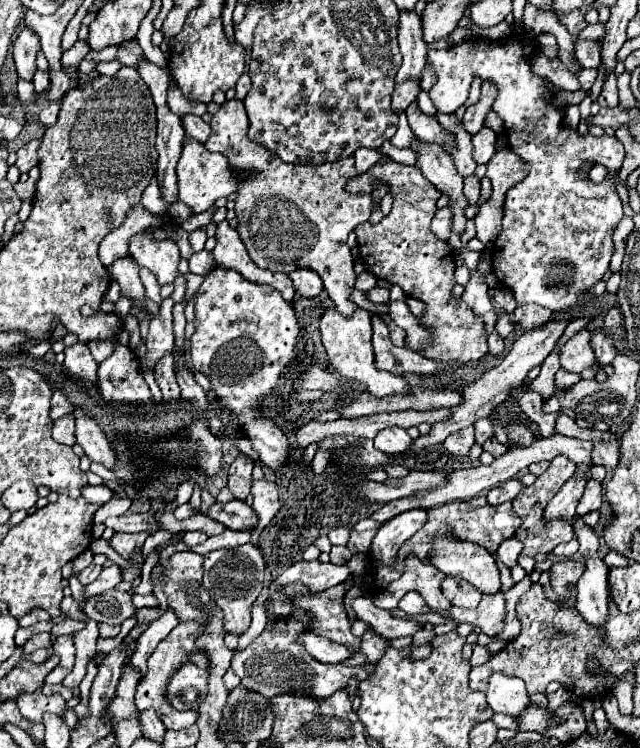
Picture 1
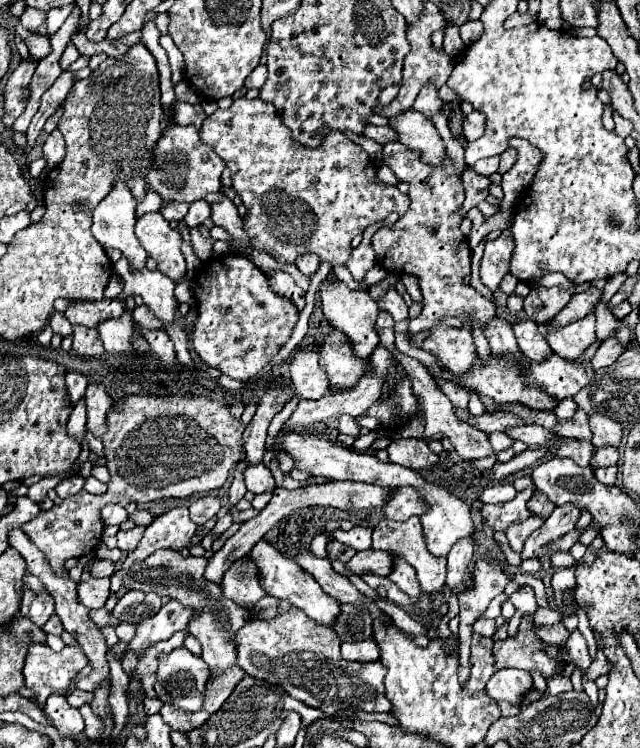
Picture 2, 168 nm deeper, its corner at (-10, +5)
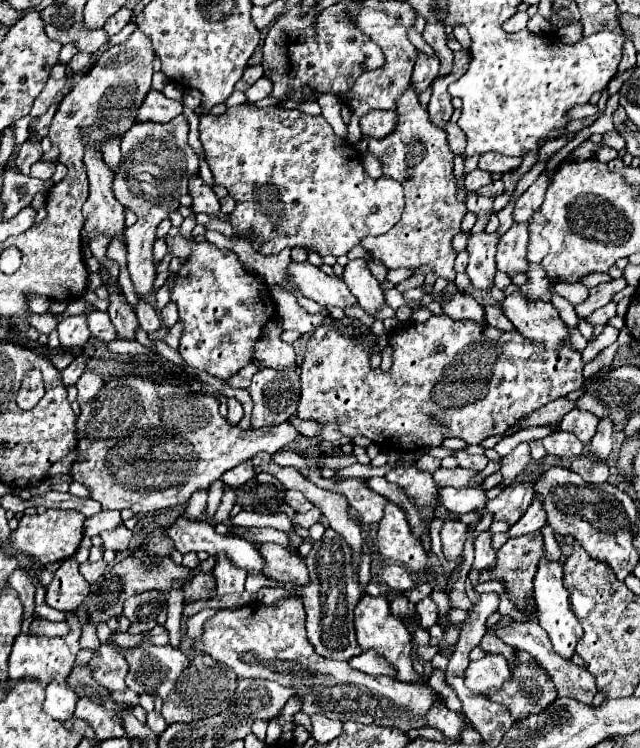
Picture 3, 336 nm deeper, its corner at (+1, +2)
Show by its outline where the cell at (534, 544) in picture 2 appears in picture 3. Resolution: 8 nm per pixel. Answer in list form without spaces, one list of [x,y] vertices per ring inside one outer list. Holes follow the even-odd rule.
[[[542,532],[536,534],[526,534],[526,536],[518,536],[518,538],[510,538],[500,550],[498,550],[498,562],[494,568],[488,568],[484,572],[480,572],[480,582],[488,582],[488,580],[498,580],[504,584],[506,592],[510,594],[512,604],[528,614],[528,602],[532,600],[532,580],[536,574],[536,566],[540,556],[544,554],[544,540],[542,540]]]

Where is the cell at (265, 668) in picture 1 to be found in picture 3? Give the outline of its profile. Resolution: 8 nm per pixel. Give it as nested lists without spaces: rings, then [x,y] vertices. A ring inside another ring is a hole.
[[[284,596],[276,606],[246,604],[234,610],[218,610],[204,622],[204,634],[192,644],[194,652],[210,654],[230,666],[238,678],[264,678],[292,686],[304,698],[302,712],[324,714],[332,720],[394,726],[402,732],[426,726],[426,712],[444,698],[430,684],[408,684],[384,676],[368,676],[352,670],[348,662],[334,662],[314,652],[306,638],[304,606],[298,596]]]

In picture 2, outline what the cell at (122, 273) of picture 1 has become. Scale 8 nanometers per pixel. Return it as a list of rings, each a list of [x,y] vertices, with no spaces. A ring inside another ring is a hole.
[[[117,181],[115,187],[111,189],[111,193],[93,211],[93,237],[105,249],[113,249],[113,247],[119,249],[123,253],[123,257],[129,261],[131,271],[141,271],[141,269],[145,269],[147,253],[139,245],[139,241],[137,241],[137,237],[133,233],[133,227],[135,227],[135,197],[131,195],[127,185]]]

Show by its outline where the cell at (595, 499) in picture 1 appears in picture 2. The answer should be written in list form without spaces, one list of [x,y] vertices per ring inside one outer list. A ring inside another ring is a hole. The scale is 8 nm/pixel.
[[[599,467],[599,469],[595,469],[595,477],[597,477],[603,485],[615,485],[617,467]]]

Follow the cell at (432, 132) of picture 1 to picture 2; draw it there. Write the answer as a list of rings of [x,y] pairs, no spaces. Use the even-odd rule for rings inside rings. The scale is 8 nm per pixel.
[[[427,83],[419,91],[419,97],[415,99],[413,109],[423,113],[427,119],[431,119],[435,113],[443,113],[443,99],[437,95],[437,87],[433,83]]]

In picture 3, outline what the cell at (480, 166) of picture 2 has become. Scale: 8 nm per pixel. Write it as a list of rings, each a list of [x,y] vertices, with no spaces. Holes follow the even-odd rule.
[[[472,170],[472,172],[468,172],[466,174],[466,180],[464,180],[464,188],[468,190],[468,192],[476,192],[476,190],[480,190],[482,186],[486,186],[486,184],[490,184],[492,182],[492,178],[490,178],[490,174],[488,172],[484,172],[484,170]]]

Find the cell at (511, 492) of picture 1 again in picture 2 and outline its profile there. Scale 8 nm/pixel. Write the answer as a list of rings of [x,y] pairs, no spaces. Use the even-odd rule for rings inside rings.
[[[495,483],[491,487],[485,487],[479,495],[479,499],[483,503],[503,503],[503,501],[511,501],[515,499],[517,489],[513,487],[513,483]]]

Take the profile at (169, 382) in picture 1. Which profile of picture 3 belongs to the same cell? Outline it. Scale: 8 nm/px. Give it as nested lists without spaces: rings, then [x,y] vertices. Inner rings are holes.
[[[108,282],[106,288],[108,288],[108,300],[110,300],[110,306],[108,306],[106,312],[108,312],[110,320],[112,320],[112,324],[116,326],[118,336],[122,340],[136,340],[134,330],[138,328],[138,320],[136,320],[134,308],[126,302],[122,292],[118,290],[118,284]]]

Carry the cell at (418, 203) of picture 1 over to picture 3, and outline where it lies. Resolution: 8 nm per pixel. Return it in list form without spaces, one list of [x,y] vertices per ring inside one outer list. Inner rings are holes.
[[[412,84],[406,88],[404,96],[400,96],[400,100],[396,102],[396,114],[398,114],[398,124],[396,124],[396,132],[392,132],[392,136],[388,138],[370,138],[368,140],[368,150],[380,160],[384,176],[390,176],[394,180],[398,180],[404,186],[404,198],[406,198],[406,208],[404,214],[400,218],[400,222],[388,230],[386,234],[380,236],[368,236],[362,240],[362,246],[370,252],[372,258],[378,258],[386,268],[418,268],[418,266],[432,266],[432,270],[440,276],[440,278],[448,278],[448,288],[446,294],[450,296],[452,292],[456,292],[458,288],[454,286],[454,258],[456,252],[452,248],[452,238],[462,230],[462,218],[466,216],[466,206],[462,202],[458,202],[456,198],[456,180],[452,176],[452,168],[454,168],[454,154],[448,150],[448,142],[446,142],[446,132],[444,128],[438,128],[430,122],[428,118],[428,108],[420,104],[416,90],[412,88]]]

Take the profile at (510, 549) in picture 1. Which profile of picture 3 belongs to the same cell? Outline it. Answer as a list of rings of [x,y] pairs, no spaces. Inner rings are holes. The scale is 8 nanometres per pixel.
[[[536,496],[526,510],[526,514],[508,530],[510,536],[524,536],[530,532],[538,532],[546,524],[546,512],[544,512],[544,498]]]

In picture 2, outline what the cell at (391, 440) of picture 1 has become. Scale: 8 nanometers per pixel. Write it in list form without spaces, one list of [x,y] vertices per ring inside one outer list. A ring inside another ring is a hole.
[[[401,437],[391,441],[391,445],[387,447],[389,453],[389,461],[391,463],[399,463],[405,465],[409,469],[427,469],[433,463],[437,463],[437,455],[429,449],[425,439],[417,439],[417,437]]]

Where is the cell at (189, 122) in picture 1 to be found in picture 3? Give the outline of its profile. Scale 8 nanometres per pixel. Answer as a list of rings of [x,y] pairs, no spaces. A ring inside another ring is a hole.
[[[154,88],[144,98],[144,104],[140,106],[140,112],[136,114],[138,120],[154,120],[154,122],[168,122],[182,114],[182,104],[176,100],[166,98],[162,92],[156,92]]]

